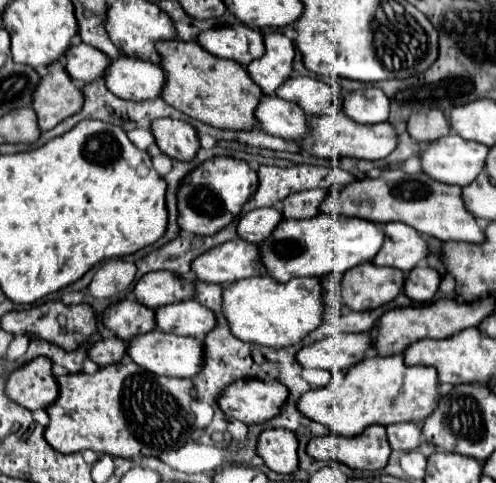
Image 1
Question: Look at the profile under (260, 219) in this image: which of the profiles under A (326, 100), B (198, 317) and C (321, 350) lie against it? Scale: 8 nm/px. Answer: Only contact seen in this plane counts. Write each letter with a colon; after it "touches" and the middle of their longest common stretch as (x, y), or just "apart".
A: apart
B: apart
C: apart

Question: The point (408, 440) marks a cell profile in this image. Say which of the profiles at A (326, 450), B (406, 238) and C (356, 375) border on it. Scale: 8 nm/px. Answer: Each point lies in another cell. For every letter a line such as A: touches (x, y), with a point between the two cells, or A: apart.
A: touches (386, 438)
B: apart
C: touches (402, 421)

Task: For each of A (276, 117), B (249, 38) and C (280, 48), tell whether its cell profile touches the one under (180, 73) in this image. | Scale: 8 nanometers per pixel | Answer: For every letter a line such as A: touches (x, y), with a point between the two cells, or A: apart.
A: touches (254, 110)
B: touches (218, 56)
C: touches (253, 81)

